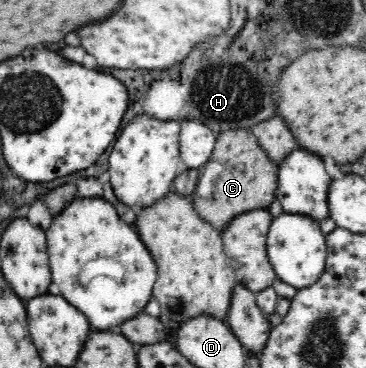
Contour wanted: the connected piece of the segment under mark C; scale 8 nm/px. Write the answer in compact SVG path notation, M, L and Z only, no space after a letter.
M236 128L234 131L218 135L210 160L199 169L199 180L194 196L191 198L196 215L209 222L222 234L234 218L238 218L248 211L268 210L276 200L277 170L278 166L266 156L252 132L246 133L246 131L240 131Z

